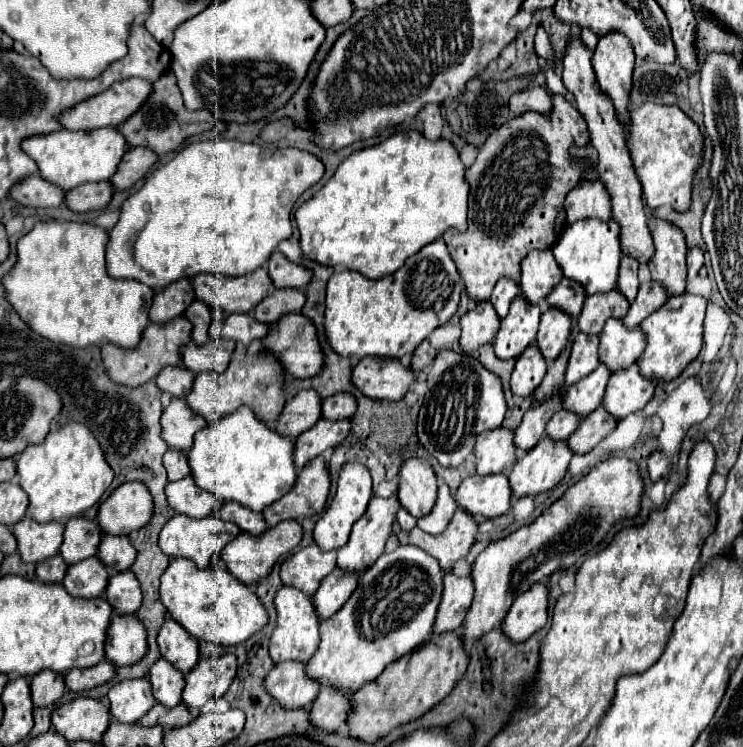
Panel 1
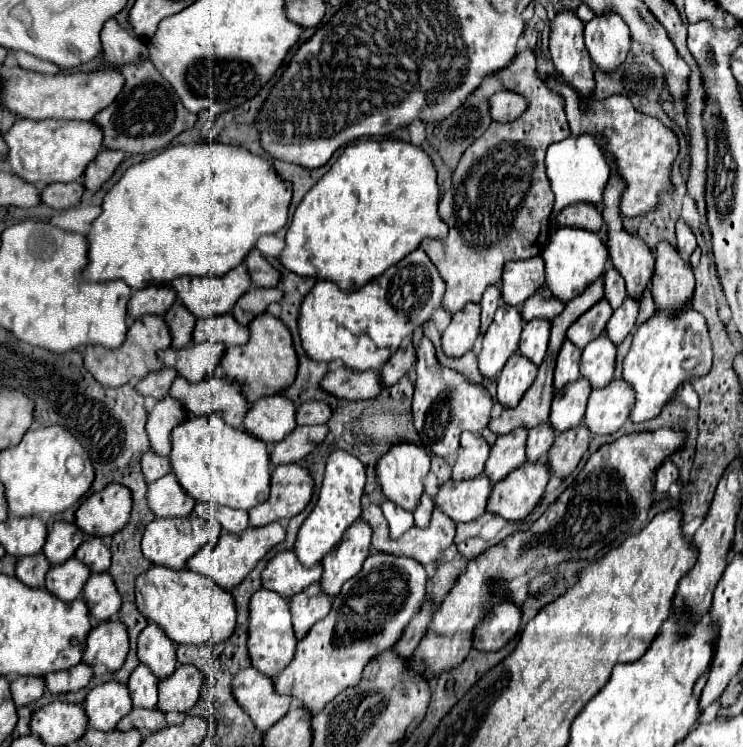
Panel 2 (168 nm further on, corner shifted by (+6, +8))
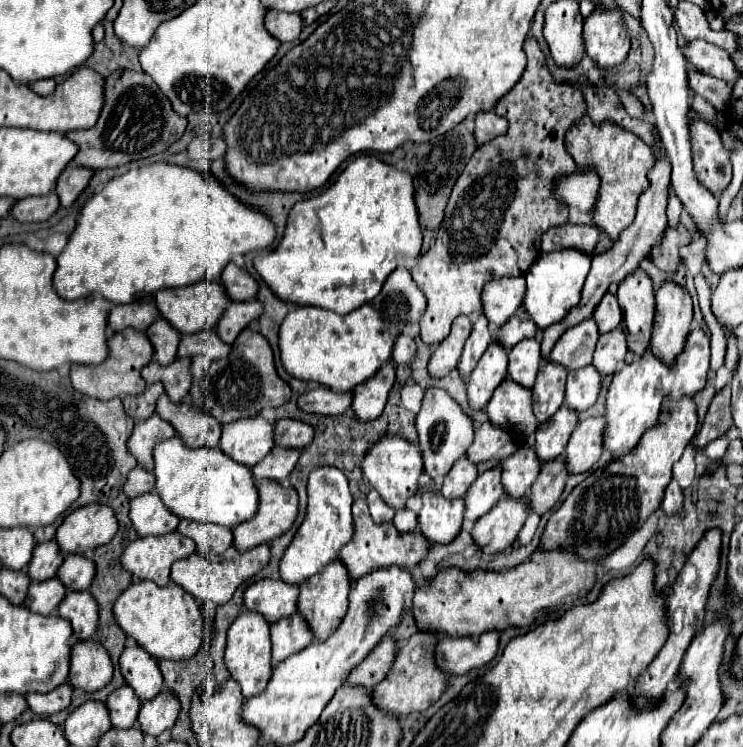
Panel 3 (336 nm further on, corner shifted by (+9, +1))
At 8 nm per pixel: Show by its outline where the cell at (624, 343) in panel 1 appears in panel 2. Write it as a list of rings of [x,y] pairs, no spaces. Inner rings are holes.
[[[602,331],[600,337],[596,337],[584,347],[580,371],[594,389],[604,387],[612,381],[616,367],[616,351],[618,347],[610,341],[606,331]]]

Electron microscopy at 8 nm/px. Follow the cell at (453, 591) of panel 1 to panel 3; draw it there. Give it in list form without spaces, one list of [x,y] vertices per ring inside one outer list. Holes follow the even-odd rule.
[[[385,636],[373,650],[371,654],[359,662],[353,668],[353,674],[345,678],[345,686],[359,686],[359,688],[373,688],[385,674],[389,672],[389,666],[393,664],[393,658],[397,654],[395,640],[391,636]]]

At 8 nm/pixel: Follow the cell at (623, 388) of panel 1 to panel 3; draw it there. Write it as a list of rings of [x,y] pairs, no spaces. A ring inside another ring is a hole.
[[[603,416],[589,418],[573,430],[569,444],[565,448],[565,454],[563,454],[569,474],[587,472],[599,460],[603,452],[603,444],[601,444],[603,422],[605,422]]]

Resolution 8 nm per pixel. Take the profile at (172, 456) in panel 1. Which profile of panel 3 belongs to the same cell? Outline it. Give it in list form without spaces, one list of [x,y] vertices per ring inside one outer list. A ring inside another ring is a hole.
[[[133,468],[127,474],[127,482],[123,486],[123,492],[127,498],[137,498],[141,494],[147,494],[153,490],[153,474],[145,472],[143,468]]]

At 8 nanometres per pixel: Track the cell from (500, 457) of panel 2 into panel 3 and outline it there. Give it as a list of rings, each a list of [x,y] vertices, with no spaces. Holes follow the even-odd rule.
[[[501,468],[483,472],[473,486],[463,496],[465,502],[465,514],[463,520],[477,522],[481,516],[485,516],[499,500],[503,498],[501,492]]]

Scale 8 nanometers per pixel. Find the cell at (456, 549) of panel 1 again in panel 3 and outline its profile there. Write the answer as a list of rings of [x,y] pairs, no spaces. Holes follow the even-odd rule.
[[[357,500],[353,504],[353,538],[341,548],[339,552],[339,560],[345,564],[349,580],[355,582],[359,580],[363,574],[369,574],[373,570],[379,568],[389,568],[389,566],[401,566],[401,568],[415,568],[429,552],[429,542],[425,542],[425,536],[415,536],[413,532],[397,532],[397,528],[393,526],[393,522],[385,522],[385,524],[377,524],[373,522],[367,502],[365,500]]]

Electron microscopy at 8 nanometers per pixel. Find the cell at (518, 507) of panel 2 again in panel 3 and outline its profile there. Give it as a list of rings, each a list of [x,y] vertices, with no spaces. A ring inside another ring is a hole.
[[[501,498],[485,518],[479,518],[471,530],[471,538],[479,550],[493,556],[513,546],[525,518],[529,514],[527,498]]]

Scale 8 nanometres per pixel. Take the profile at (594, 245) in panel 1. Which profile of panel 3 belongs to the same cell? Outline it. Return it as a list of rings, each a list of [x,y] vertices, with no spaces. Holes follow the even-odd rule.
[[[555,250],[549,254],[541,254],[537,258],[537,262],[529,268],[529,274],[525,274],[527,288],[523,296],[523,308],[535,322],[537,330],[543,332],[551,324],[561,322],[567,316],[567,312],[579,304],[581,288],[589,274],[589,266],[591,258],[577,250]]]

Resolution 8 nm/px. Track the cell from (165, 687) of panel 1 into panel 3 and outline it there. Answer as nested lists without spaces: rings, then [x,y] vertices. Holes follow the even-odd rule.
[[[121,686],[115,692],[111,692],[105,706],[109,710],[113,728],[125,730],[137,724],[137,714],[139,714],[141,704],[137,702],[137,696],[133,694],[133,690],[129,690],[129,686]]]

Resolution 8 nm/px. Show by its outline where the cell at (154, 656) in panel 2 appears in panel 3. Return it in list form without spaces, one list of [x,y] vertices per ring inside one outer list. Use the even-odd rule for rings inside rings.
[[[141,646],[125,648],[119,658],[119,668],[125,684],[133,688],[141,702],[153,700],[161,692],[163,678],[157,670],[157,660],[149,658],[149,654],[141,650]]]

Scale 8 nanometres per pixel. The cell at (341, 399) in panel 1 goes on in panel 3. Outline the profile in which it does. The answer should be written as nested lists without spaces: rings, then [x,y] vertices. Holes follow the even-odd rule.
[[[289,418],[277,420],[277,422],[275,422],[273,440],[275,440],[277,446],[303,450],[303,448],[309,446],[311,440],[313,440],[313,428],[311,428],[309,424],[299,422],[299,420],[289,420]]]

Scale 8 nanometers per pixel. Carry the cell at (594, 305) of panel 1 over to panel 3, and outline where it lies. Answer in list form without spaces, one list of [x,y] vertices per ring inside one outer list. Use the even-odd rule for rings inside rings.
[[[585,320],[573,328],[567,328],[561,338],[555,342],[547,362],[561,364],[565,370],[579,370],[591,364],[593,346],[597,344],[597,324],[593,320]]]

